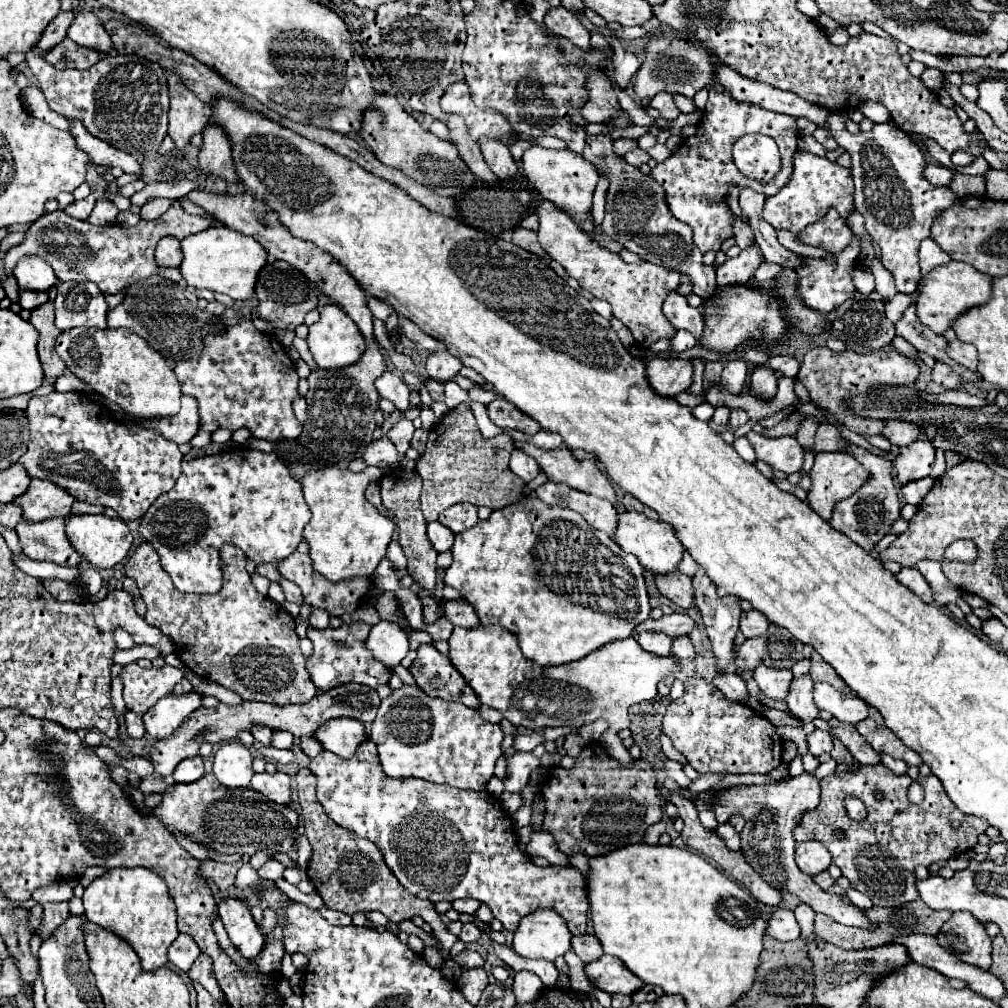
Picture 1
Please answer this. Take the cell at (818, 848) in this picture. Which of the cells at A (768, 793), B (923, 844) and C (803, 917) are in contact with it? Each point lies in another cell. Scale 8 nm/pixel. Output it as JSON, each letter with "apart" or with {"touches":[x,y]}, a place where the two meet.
{"A":{"touches":[797,864]},"B":{"touches":[822,844]},"C":"apart"}

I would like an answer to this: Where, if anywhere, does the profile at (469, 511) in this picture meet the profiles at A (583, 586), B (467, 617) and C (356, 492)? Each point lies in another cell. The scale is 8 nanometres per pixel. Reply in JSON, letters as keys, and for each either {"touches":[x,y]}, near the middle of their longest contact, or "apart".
{"A":{"touches":[467,528]},"B":"apart","C":"apart"}

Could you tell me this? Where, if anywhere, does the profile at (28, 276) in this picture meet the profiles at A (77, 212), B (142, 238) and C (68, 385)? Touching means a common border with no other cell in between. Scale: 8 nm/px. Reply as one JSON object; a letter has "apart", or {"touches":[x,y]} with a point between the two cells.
{"A":"apart","B":{"touches":[43,261]},"C":"apart"}

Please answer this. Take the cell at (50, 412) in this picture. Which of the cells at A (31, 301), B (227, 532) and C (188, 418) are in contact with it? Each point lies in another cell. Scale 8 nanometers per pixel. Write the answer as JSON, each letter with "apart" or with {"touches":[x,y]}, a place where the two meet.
{"A":"apart","B":{"touches":[163,492]},"C":{"touches":[161,435]}}

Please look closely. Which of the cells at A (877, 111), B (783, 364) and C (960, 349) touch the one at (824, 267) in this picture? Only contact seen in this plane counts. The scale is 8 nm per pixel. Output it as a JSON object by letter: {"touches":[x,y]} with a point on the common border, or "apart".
{"A":"apart","B":"apart","C":"apart"}

